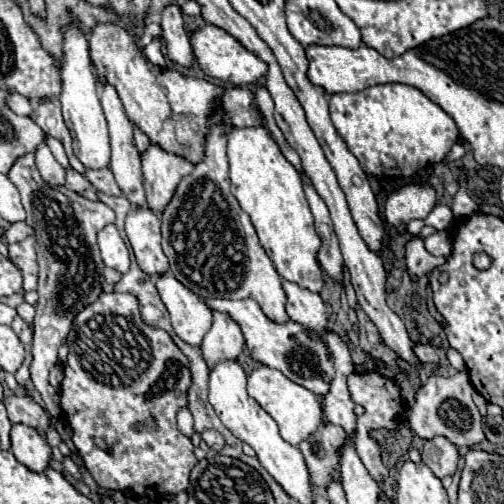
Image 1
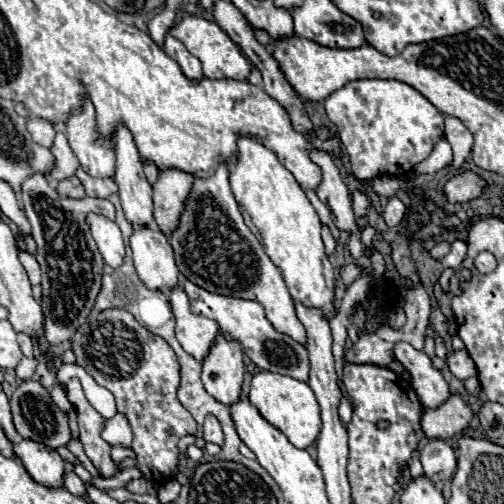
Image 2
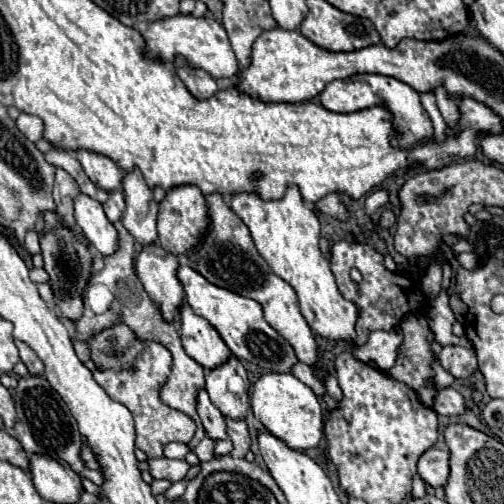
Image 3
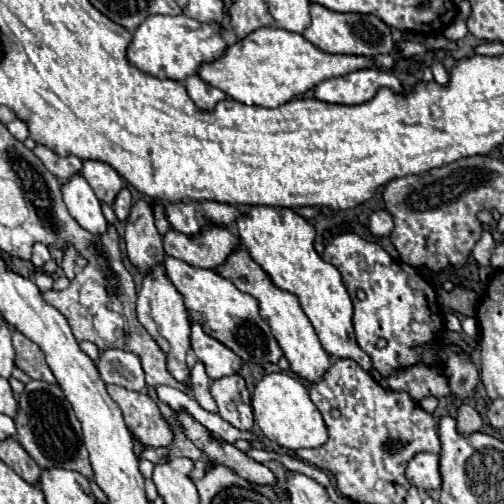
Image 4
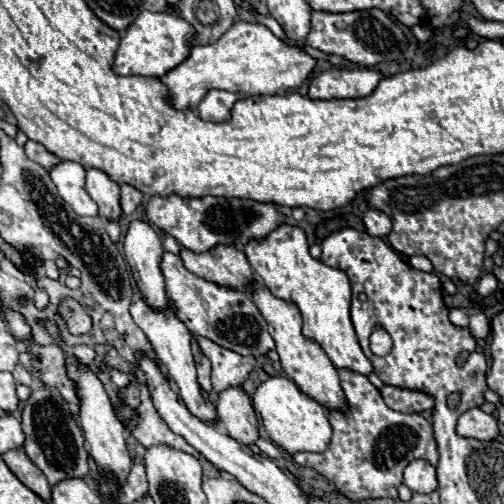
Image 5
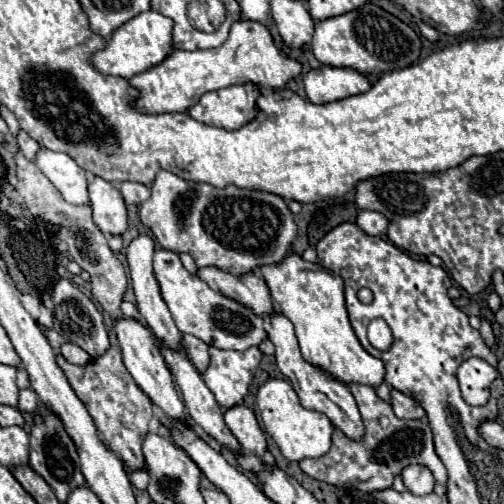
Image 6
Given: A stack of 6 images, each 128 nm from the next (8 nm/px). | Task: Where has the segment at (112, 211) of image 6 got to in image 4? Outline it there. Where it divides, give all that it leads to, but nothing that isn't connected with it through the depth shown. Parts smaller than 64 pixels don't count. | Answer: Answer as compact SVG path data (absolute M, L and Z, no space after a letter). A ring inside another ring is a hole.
M84 160L82 176L92 186L98 200L108 202L108 204L114 202L116 194L124 186L124 180L120 178L120 174L110 164L104 164L104 162L98 162L98 160Z

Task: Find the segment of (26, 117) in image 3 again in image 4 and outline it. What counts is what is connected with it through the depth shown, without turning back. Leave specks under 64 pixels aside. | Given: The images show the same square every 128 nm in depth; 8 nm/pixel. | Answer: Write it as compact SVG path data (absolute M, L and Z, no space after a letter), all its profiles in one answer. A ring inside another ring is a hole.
M16 118L16 120L12 120L10 124L6 124L8 126L8 130L12 132L12 136L16 136L18 140L26 140L28 136L30 136L30 130L28 130L28 122L26 120L20 120L20 118Z

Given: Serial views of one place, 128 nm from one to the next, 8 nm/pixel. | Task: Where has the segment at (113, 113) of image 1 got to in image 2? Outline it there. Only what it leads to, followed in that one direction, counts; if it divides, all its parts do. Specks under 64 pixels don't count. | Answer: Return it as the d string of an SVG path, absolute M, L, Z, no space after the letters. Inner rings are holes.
M118 124L114 132L116 140L116 172L114 182L118 184L118 194L122 200L122 208L126 212L126 218L132 224L150 224L152 218L152 186L148 184L140 152L134 144L132 132Z

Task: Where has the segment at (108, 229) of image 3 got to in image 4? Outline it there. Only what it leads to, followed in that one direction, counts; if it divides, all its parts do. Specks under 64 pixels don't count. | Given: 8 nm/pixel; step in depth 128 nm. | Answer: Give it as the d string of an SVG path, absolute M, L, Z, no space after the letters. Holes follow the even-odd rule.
M82 174L72 176L62 186L62 196L68 206L70 216L90 234L104 234L108 228L106 218L100 210L100 200L96 198L90 184L84 180Z

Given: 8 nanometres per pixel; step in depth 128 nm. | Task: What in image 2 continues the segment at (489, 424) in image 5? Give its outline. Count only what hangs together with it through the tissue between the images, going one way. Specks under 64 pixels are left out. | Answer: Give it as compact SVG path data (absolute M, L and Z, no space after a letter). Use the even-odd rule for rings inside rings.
M396 342L392 354L410 372L412 388L416 390L424 406L436 408L450 396L448 384L444 382L440 370L432 364L432 358L428 354L418 352L406 342Z

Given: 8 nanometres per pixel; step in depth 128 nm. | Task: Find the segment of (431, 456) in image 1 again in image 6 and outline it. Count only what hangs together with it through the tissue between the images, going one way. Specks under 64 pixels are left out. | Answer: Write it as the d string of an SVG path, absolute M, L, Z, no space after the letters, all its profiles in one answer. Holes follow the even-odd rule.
M410 464L402 470L402 480L406 484L406 488L416 494L416 496L424 496L424 494L430 494L434 490L434 476L432 472L422 466L422 464Z

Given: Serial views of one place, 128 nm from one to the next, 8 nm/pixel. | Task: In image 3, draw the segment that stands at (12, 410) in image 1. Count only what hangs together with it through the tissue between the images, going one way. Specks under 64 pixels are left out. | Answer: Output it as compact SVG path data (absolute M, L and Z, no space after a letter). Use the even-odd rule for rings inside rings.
M44 376L20 378L18 386L14 390L14 404L16 404L16 414L18 414L18 420L14 426L14 436L28 454L40 452L40 454L52 456L54 460L64 460L70 464L70 468L74 472L82 472L82 476L92 480L96 486L104 484L102 472L84 468L82 460L78 458L80 446L82 446L78 424L72 416L72 412L68 410L68 406L64 404L64 400L60 398L60 394L48 384L48 380Z

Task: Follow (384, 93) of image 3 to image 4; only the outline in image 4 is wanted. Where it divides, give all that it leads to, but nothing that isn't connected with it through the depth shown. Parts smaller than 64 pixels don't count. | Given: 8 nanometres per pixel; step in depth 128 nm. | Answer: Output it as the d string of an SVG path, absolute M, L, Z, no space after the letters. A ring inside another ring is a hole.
M364 68L364 70L350 72L346 76L324 80L314 88L314 96L322 102L354 106L354 104L368 102L370 96L376 96L378 88L382 86L390 88L394 94L406 96L406 88L394 76L394 72L376 70L376 68L370 68L370 70Z

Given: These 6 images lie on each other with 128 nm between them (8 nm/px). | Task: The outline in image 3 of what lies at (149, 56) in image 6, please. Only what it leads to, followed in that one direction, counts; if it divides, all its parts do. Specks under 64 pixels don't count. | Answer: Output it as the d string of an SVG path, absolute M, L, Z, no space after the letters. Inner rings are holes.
M178 14L178 16L166 18L166 20L158 20L148 26L148 30L144 32L144 38L148 42L146 50L152 56L166 60L166 62L174 62L174 56L182 54L188 60L188 64L206 70L216 80L218 78L232 78L240 72L240 66L238 66L238 60L232 52L226 30L212 16L196 18L192 14Z

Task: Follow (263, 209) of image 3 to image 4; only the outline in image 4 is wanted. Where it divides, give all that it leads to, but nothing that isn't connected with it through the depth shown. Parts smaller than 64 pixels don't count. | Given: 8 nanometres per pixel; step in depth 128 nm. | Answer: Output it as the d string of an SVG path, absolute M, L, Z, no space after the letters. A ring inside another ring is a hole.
M250 206L246 212L236 220L238 224L238 236L246 250L250 252L252 260L258 262L272 278L272 282L298 296L300 306L308 320L312 322L318 340L322 348L330 356L340 358L352 358L356 360L364 370L372 370L370 356L356 344L354 326L352 326L352 302L350 296L342 284L340 272L324 262L318 252L314 250L314 226L304 220L296 210L284 208L284 214L280 208L274 206Z

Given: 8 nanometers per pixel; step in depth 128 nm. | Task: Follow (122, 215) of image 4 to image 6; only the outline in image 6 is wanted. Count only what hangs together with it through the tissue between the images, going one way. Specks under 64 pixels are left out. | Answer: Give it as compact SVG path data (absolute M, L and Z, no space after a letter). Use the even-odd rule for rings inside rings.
M122 182L120 192L122 192L126 204L136 204L136 206L140 206L150 196L150 190L138 182Z

